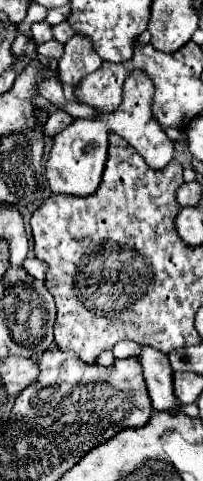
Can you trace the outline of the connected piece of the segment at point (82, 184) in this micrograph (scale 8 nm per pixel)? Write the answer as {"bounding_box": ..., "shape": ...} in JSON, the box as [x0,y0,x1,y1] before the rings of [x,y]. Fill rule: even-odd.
{"bounding_box":[46,83,174,197],"shape":[[[126,83],[124,85],[124,101],[120,107],[112,113],[102,113],[96,119],[74,119],[72,125],[62,129],[54,137],[54,147],[46,161],[46,177],[52,193],[62,195],[76,195],[76,197],[88,197],[92,195],[100,181],[102,171],[108,155],[108,135],[118,133],[124,137],[144,159],[146,163],[160,171],[164,169],[174,155],[174,143],[168,139],[168,135],[162,131],[162,127],[152,119],[150,103],[154,97],[154,85],[152,83]]]}

